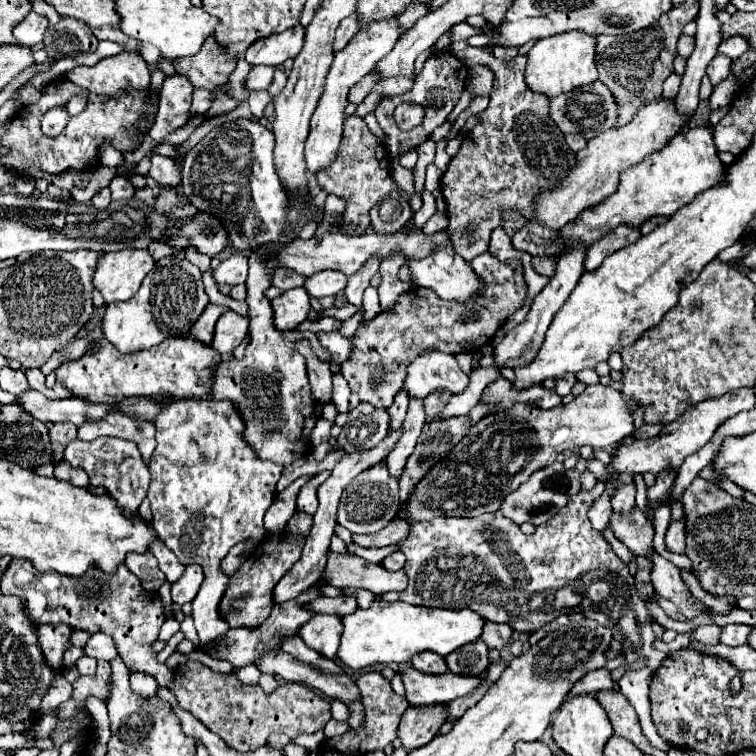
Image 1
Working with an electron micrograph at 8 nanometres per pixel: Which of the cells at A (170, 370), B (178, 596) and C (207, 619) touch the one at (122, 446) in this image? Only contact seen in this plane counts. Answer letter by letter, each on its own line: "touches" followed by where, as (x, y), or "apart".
A: apart
B: apart
C: touches (150, 480)

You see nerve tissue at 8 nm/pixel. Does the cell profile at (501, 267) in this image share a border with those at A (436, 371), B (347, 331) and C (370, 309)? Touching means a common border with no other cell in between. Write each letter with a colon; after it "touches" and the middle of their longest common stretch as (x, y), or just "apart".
A: touches (419, 356)
B: touches (355, 329)
C: touches (373, 317)

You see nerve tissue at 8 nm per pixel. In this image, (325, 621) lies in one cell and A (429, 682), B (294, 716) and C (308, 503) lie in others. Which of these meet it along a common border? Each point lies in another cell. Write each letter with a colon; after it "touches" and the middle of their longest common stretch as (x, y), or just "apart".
A: apart
B: apart
C: apart

